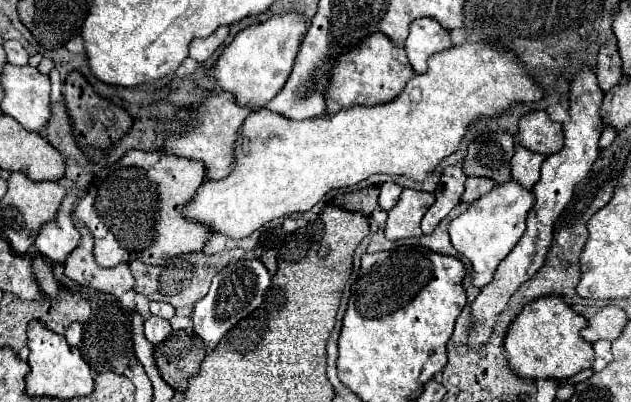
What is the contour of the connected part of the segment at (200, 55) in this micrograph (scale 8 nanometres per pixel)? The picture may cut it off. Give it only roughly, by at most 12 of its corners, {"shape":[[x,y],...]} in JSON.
{"shape":[[229,26],[191,42],[189,56],[203,62],[225,42]]}

